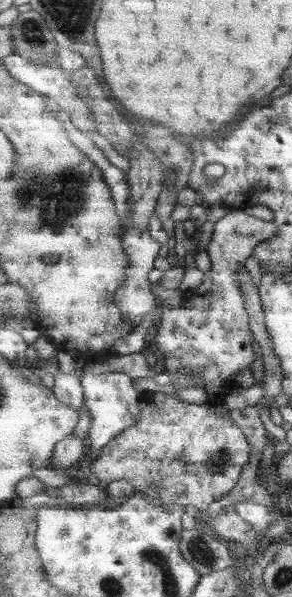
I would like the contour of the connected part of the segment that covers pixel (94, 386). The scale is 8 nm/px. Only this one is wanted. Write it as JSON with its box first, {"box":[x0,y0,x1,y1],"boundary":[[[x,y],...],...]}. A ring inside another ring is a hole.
{"box":[83,372,142,462],"boundary":[[[107,372],[104,374],[87,373],[83,375],[83,385],[86,390],[86,406],[90,412],[92,421],[91,428],[87,434],[87,445],[91,450],[90,454],[95,454],[93,462],[101,456],[103,450],[121,436],[126,429],[137,423],[142,412],[141,392],[135,385],[135,379],[121,372]]]}

